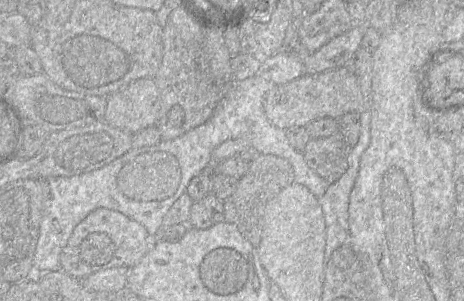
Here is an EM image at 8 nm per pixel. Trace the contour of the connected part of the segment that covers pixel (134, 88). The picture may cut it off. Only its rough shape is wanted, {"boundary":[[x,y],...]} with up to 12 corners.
{"boundary":[[153,78],[106,97],[103,121],[135,134],[159,118]]}

